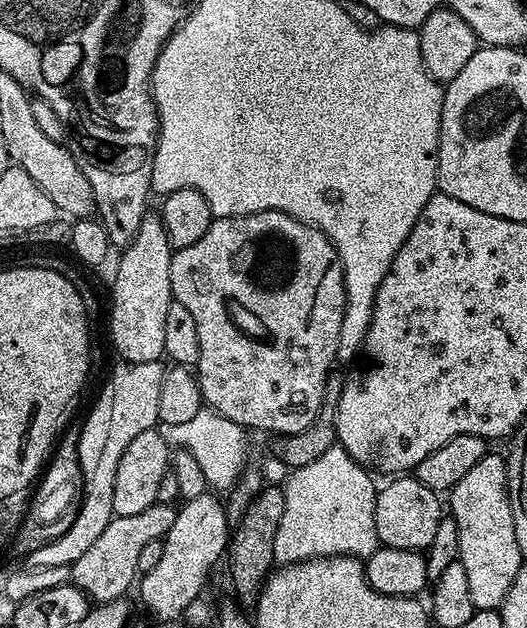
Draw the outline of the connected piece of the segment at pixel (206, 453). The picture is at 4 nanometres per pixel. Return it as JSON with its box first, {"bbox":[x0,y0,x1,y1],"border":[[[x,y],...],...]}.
{"bbox":[158,409,248,493],"border":[[[204,409],[197,412],[190,421],[178,425],[162,425],[158,430],[172,448],[184,447],[186,451],[193,453],[212,492],[222,493],[221,491],[229,490],[238,481],[239,474],[247,463],[248,432],[216,411]]]}

